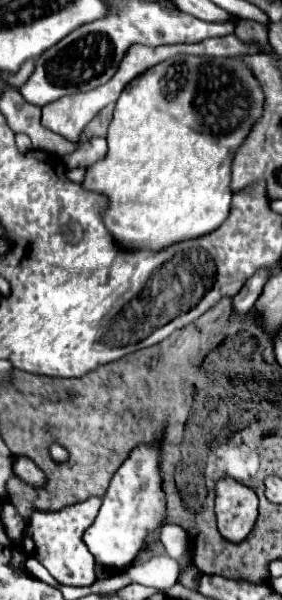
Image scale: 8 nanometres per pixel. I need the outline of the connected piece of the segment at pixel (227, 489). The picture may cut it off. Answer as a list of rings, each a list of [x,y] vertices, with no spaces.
[[[226,477],[215,489],[215,513],[219,533],[231,543],[241,543],[257,519],[257,495],[251,488]]]

